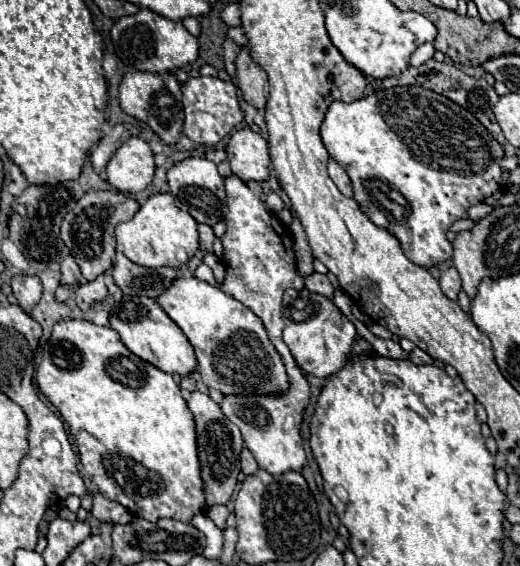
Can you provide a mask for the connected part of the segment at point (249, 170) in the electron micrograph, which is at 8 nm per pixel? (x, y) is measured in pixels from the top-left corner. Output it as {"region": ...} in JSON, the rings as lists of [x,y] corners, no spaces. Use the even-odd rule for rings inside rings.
{"region":[[[240,128],[230,136],[230,142],[226,146],[228,162],[232,166],[232,172],[240,180],[256,180],[264,182],[268,178],[268,166],[270,166],[270,154],[268,154],[268,142],[250,128]]]}

